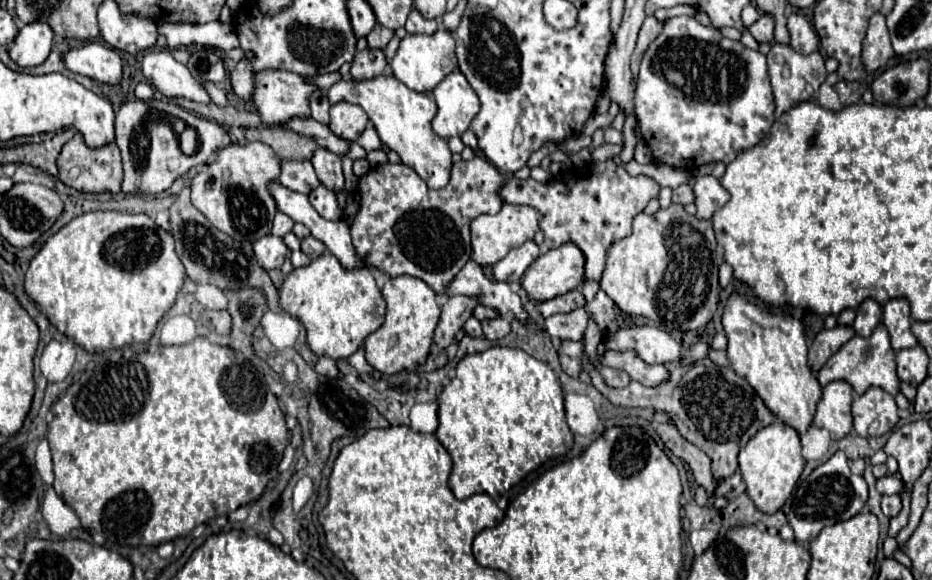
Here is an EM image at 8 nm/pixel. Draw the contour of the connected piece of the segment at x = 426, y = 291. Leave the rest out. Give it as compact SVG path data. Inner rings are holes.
M398 276L390 278L384 284L382 294L388 304L388 312L384 324L366 338L366 360L384 374L396 374L400 370L418 370L428 358L434 328L440 318L436 292L420 278Z

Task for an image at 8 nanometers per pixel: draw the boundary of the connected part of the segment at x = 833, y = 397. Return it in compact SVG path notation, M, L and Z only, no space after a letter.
M844 380L830 382L822 388L822 398L816 404L812 426L826 428L832 440L844 438L852 428L852 386Z

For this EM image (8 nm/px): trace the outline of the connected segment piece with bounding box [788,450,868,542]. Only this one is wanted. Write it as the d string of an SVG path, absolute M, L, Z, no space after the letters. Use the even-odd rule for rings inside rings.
M838 450L830 460L820 464L816 470L812 470L812 474L806 480L798 484L792 498L792 508L788 512L788 522L794 528L794 536L798 542L810 542L820 534L822 528L856 516L866 504L866 500L868 486L864 478L850 472L846 454Z

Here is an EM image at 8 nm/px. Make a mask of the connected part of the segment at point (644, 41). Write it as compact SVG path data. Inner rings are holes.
M646 16L642 28L640 28L640 34L638 34L638 44L636 44L636 50L632 54L632 72L636 74L638 72L638 66L640 66L640 60L648 48L648 44L652 40L656 40L662 32L662 22L656 18L656 16Z

